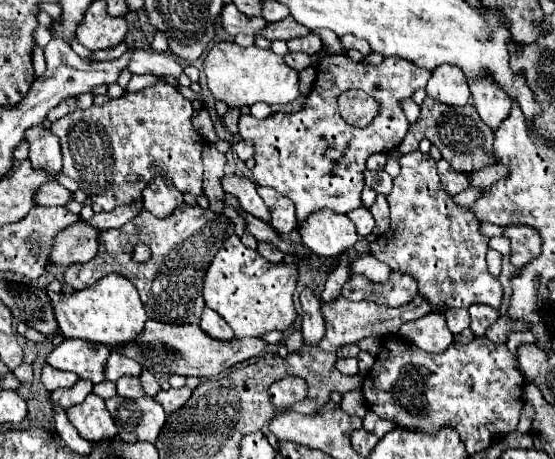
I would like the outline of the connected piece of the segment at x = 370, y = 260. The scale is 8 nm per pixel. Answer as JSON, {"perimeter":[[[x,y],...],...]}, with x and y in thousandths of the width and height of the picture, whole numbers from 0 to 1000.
{"perimeter":[[[658,558],[658,562],[647,562],[632,575],[632,593],[636,597],[658,597],[672,614],[694,614],[705,584],[697,575],[686,575],[676,558]]]}

